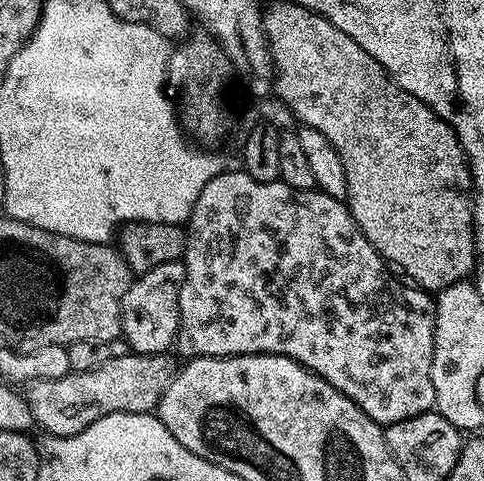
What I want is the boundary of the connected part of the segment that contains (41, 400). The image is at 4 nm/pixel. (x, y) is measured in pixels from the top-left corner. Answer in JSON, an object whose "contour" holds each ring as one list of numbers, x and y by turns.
{"contour":[[116,353,92,370,76,370,57,380,26,383,25,401,35,418,35,426,48,435,73,436,93,420,110,414,150,414,156,409,169,384,175,378,177,362,165,354]]}

